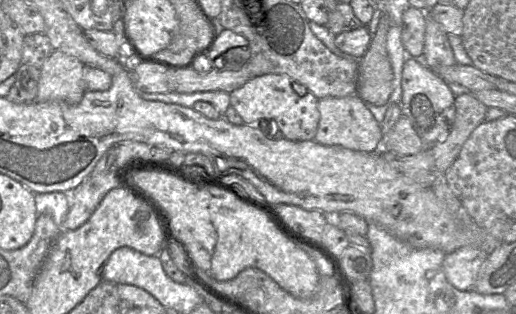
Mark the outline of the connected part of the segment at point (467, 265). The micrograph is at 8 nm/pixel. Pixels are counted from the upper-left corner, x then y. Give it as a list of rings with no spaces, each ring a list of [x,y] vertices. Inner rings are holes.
[[[464,246],[447,254],[442,268],[447,281],[459,291],[472,291],[478,271],[488,254],[474,246]]]

